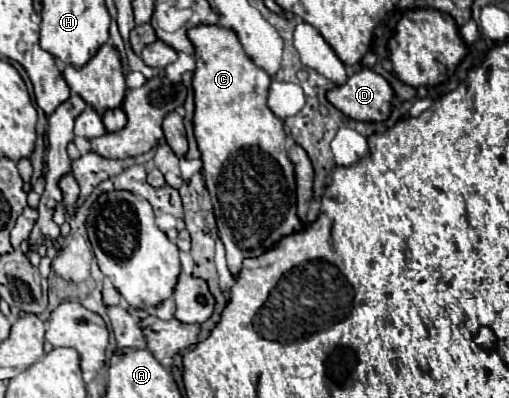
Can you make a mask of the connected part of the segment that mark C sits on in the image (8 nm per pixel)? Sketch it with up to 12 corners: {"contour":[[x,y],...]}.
{"contour":[[194,44],[194,136],[228,270],[304,228],[272,78]]}

